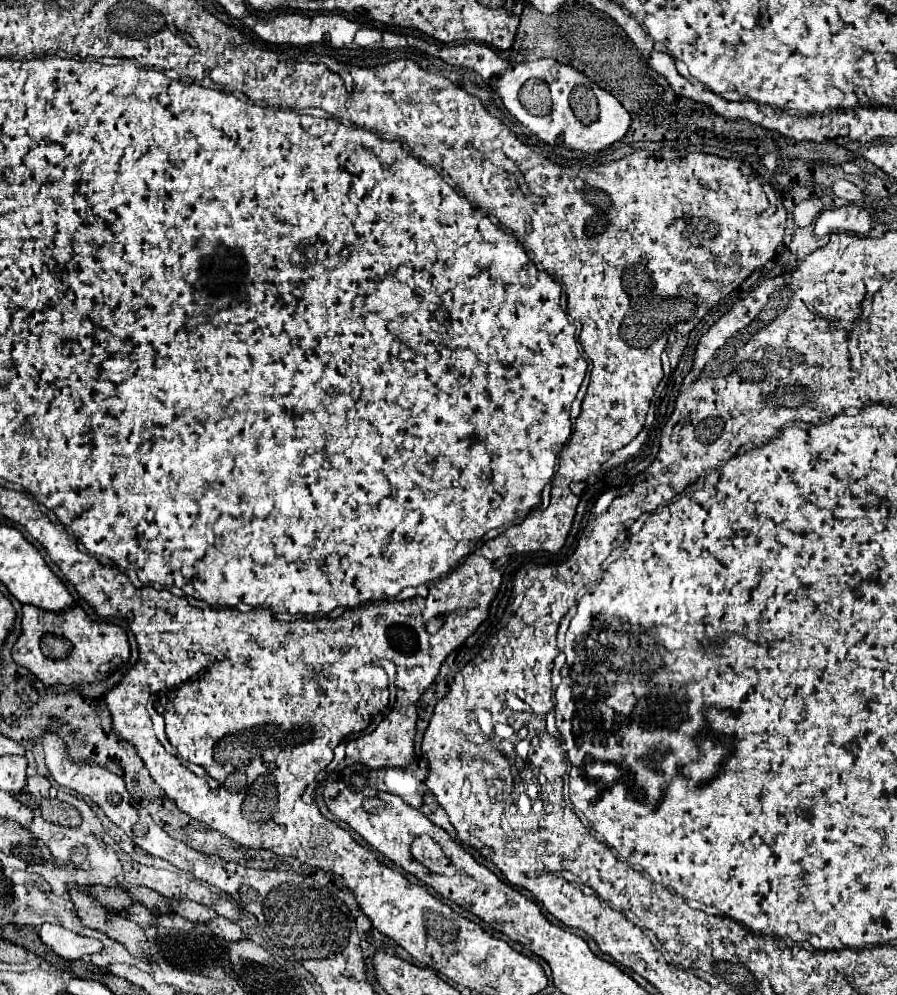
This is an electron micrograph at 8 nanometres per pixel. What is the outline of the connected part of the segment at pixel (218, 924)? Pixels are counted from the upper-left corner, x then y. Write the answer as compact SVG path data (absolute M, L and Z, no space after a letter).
M217 917L217 921L211 921L207 925L215 935L223 937L225 941L241 941L243 939L243 931L237 923L225 919L225 917Z

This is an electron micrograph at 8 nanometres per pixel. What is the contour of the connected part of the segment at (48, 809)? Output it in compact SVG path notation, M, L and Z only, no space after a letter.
M43 799L39 809L41 809L41 815L45 817L45 821L51 821L51 823L57 823L63 827L79 827L81 825L79 811L73 805L63 803L59 799Z

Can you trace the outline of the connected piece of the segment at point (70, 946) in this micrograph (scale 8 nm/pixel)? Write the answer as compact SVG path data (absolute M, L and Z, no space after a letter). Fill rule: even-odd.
M45 923L39 929L39 937L49 949L53 949L57 955L61 955L63 959L69 959L69 961L103 951L103 943L99 939L77 935L69 929L65 929L61 925L53 925L53 923Z

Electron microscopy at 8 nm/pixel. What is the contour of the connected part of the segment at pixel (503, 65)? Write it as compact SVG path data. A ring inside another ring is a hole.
M383 31L383 39L381 39L383 47L417 47L421 51L427 51L433 57L443 59L449 65L457 65L457 67L467 67L467 69L475 69L485 83L489 83L499 97L503 99L507 111L521 121L525 127L529 127L541 141L555 145L557 139L561 137L563 143L571 149L577 149L581 153L595 153L601 151L605 147L609 147L611 143L619 141L631 123L629 113L625 111L625 107L607 91L603 91L601 87L597 87L595 83L589 81L589 77L585 77L581 71L573 69L571 65L559 63L555 59L537 59L537 61L529 61L529 63L509 63L497 57L497 53L481 43L475 41L467 41L467 43L459 43L457 47L449 47L449 45L435 45L435 43L427 43L419 37L413 35L401 35L401 33L391 33L391 31ZM575 85L591 85L597 101L599 101L599 119L591 125L583 125L569 107L569 93Z

